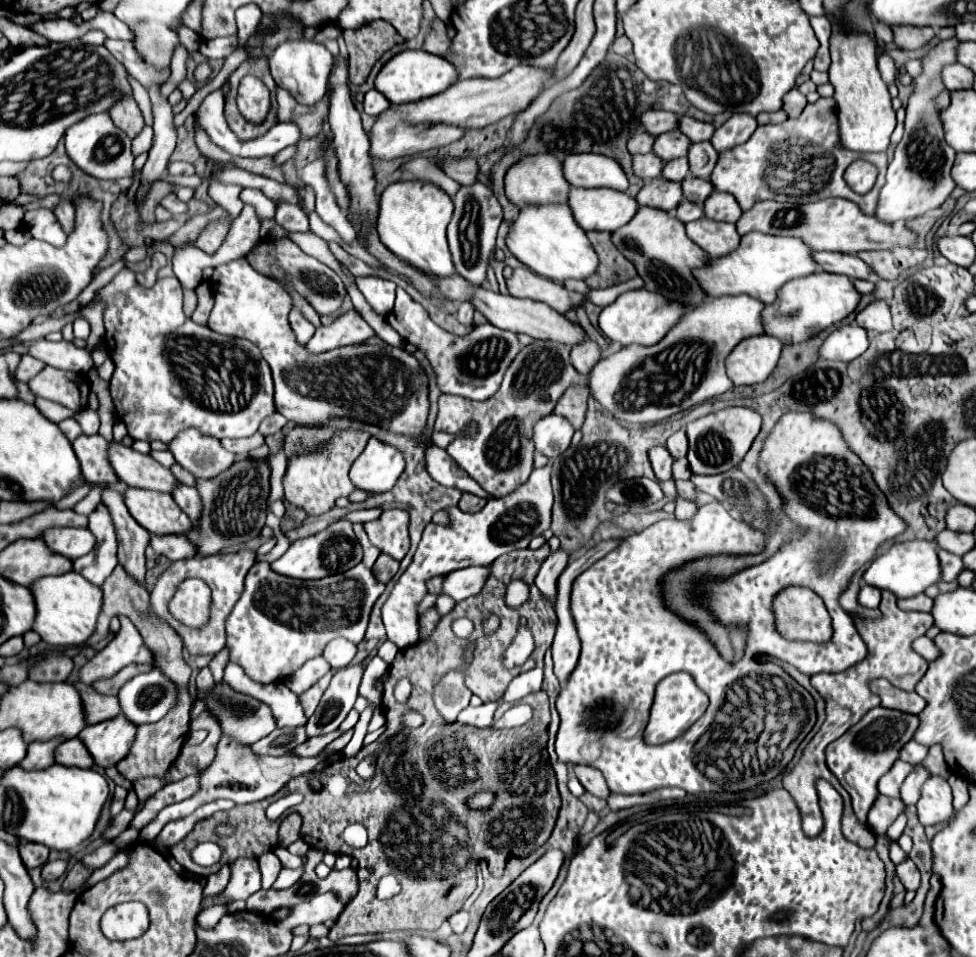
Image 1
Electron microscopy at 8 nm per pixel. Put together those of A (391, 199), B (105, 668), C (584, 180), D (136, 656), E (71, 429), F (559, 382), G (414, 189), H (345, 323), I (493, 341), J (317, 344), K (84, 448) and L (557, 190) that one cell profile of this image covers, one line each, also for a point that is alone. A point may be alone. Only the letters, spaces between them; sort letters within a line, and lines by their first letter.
A G
B D
C
E
F
H J
I
K
L

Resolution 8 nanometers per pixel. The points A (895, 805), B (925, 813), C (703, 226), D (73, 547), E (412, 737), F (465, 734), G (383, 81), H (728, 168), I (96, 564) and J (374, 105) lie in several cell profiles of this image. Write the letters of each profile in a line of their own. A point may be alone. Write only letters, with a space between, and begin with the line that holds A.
A
B
C
D
E F
G
H
I
J

